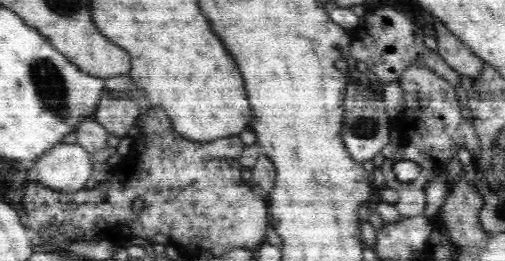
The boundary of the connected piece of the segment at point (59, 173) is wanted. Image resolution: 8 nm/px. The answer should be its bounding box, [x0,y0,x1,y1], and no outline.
[33,143,93,193]

